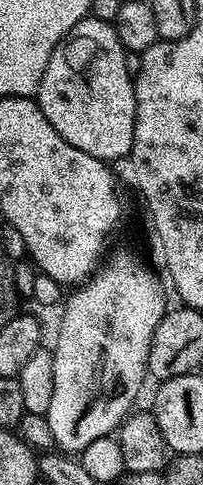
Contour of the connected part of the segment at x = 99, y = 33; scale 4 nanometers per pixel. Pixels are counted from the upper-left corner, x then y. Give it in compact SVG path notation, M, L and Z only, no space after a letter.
M88 18L77 22L73 30L53 50L49 58L49 66L45 66L45 74L39 83L37 99L39 109L49 118L53 130L69 142L69 146L77 146L85 154L104 162L130 157L131 147L135 141L135 81L133 68L127 65L129 53L124 48L121 38L117 38L114 24L106 24L103 20Z

